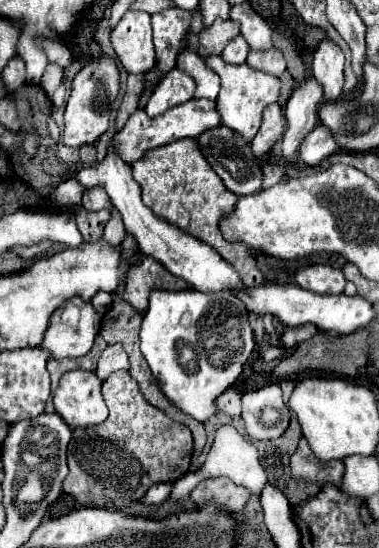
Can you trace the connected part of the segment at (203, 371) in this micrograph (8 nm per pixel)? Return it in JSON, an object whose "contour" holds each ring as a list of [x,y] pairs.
{"contour":[[[151,291],[139,339],[141,353],[165,397],[197,421],[213,415],[213,401],[237,381],[255,347],[247,309],[229,291]]]}

